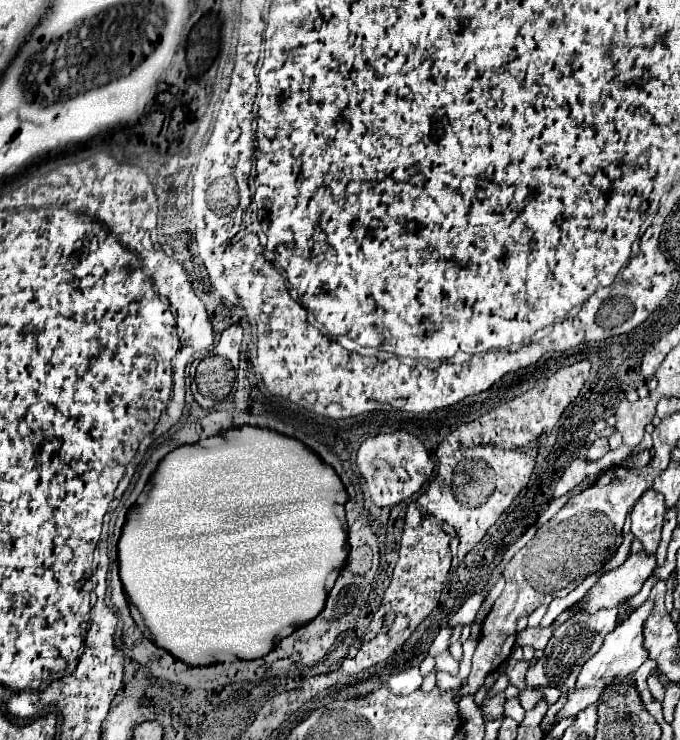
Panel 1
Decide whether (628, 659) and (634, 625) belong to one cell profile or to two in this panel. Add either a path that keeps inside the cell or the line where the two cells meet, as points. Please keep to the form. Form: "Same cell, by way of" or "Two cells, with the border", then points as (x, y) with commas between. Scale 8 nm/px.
Same cell, by way of (627, 648)

